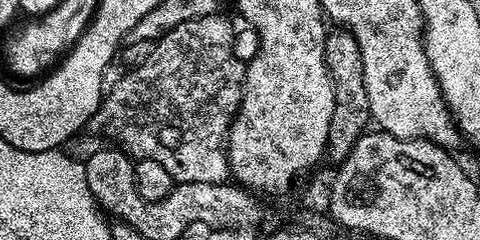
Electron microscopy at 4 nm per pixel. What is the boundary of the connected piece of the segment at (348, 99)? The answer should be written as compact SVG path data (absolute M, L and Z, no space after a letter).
M329 31L324 38L324 61L334 90L334 114L330 114L330 134L326 156L327 159L333 160L333 165L339 166L350 154L350 150L354 150L358 138L364 135L369 127L372 111L370 98L366 94L366 74L362 70L362 50L358 50L358 42L351 32L332 31Z

